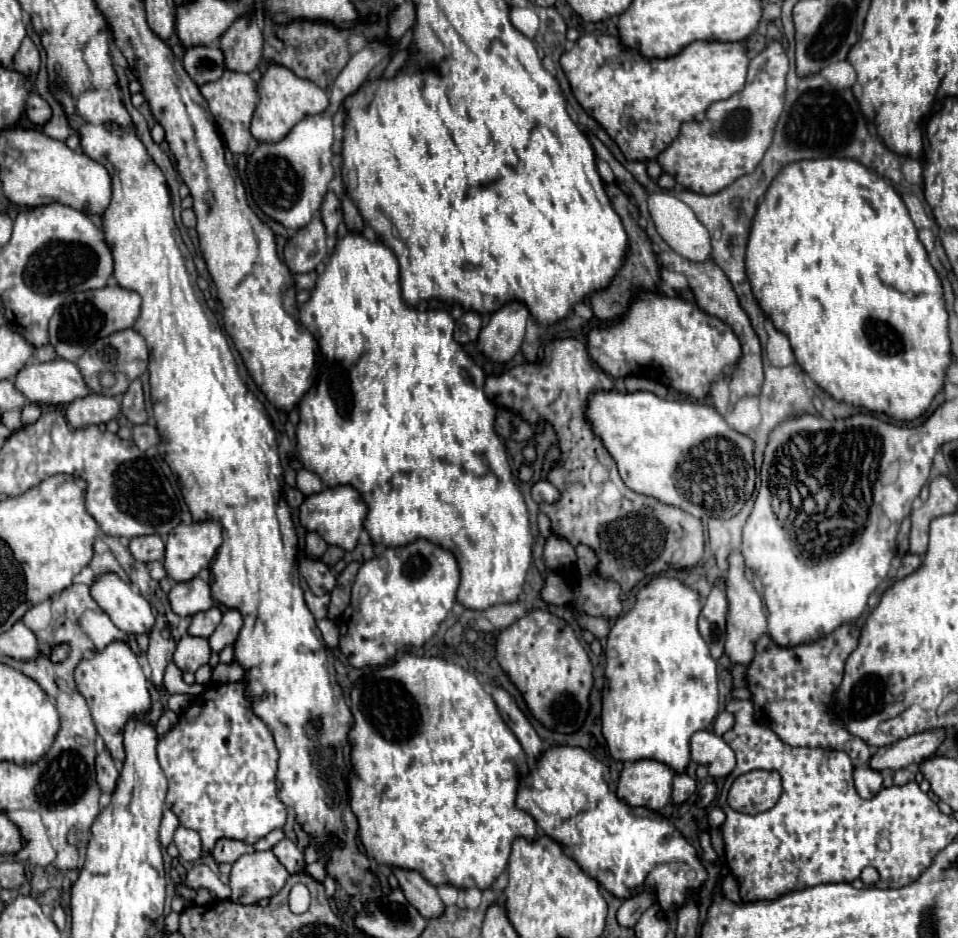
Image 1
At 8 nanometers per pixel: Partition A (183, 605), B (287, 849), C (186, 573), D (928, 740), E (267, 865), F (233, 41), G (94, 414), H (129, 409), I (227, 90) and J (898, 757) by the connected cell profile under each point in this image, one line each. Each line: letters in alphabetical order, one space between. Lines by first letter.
A
B
C
D J
E
F
G
H
I

